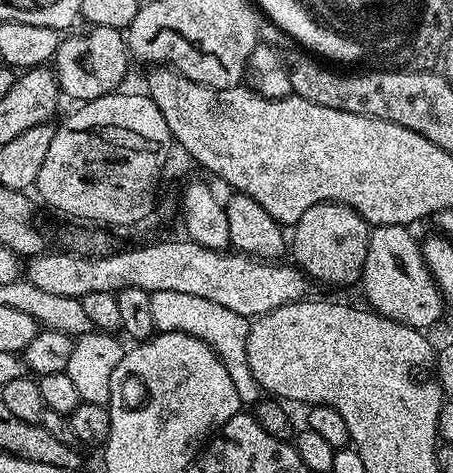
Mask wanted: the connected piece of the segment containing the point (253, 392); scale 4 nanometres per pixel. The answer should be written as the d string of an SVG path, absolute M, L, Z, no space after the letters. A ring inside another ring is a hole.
M158 293L150 294L150 309L154 313L154 325L157 332L181 331L187 335L198 337L226 365L226 373L230 373L230 381L234 381L234 389L238 389L241 404L256 403L262 397L258 377L254 377L250 369L250 357L246 353L250 319L247 315L234 313L234 309L226 309L222 305L214 305L214 301L206 301L206 297L194 297L190 293Z

